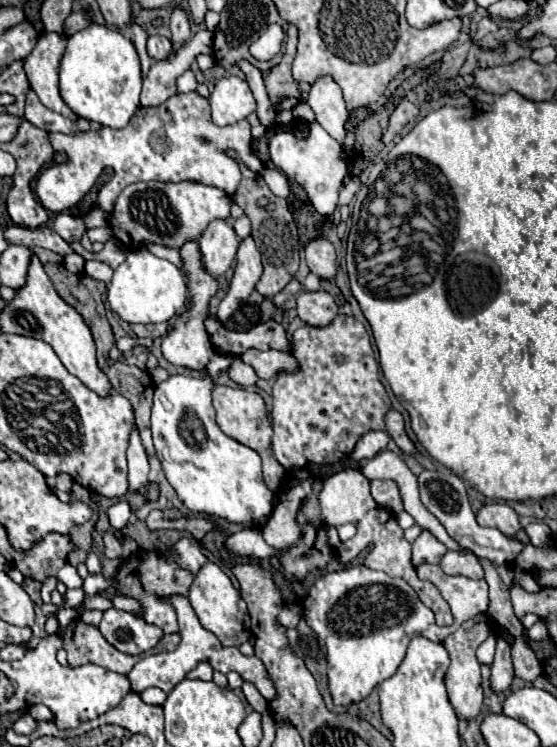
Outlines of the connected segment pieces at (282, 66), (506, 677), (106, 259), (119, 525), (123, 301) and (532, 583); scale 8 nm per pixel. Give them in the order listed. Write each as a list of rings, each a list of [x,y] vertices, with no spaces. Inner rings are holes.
[[[289,23],[287,29],[287,47],[281,57],[281,63],[275,65],[269,75],[265,77],[265,87],[269,93],[269,99],[275,107],[275,111],[293,109],[301,101],[301,93],[297,83],[291,77],[291,63],[295,59],[295,47],[297,47],[297,27]]]
[[[497,639],[497,651],[495,661],[491,665],[491,685],[495,691],[507,691],[513,679],[513,665],[511,665],[511,653],[507,639]]]
[[[109,239],[109,241],[105,243],[103,251],[95,253],[93,257],[95,257],[95,259],[99,259],[99,261],[103,261],[103,263],[107,263],[107,265],[111,265],[111,267],[115,269],[115,267],[125,259],[125,253],[123,253],[121,249],[117,249],[117,247],[115,247],[115,241],[113,241],[113,239]]]
[[[117,501],[117,503],[113,503],[113,505],[109,507],[107,515],[109,515],[109,521],[111,521],[111,525],[113,525],[115,529],[123,529],[123,527],[127,525],[129,517],[131,517],[129,503],[127,503],[127,501]]]
[[[147,249],[131,251],[127,259],[115,269],[113,279],[107,285],[107,299],[111,309],[127,323],[163,323],[177,317],[187,301],[185,275],[173,263],[155,257]]]
[[[517,569],[517,571],[515,571],[513,585],[519,585],[519,587],[523,587],[523,589],[529,593],[538,593],[539,589],[541,589],[541,587],[537,585],[535,577],[533,577],[529,571],[523,571],[523,569]]]

